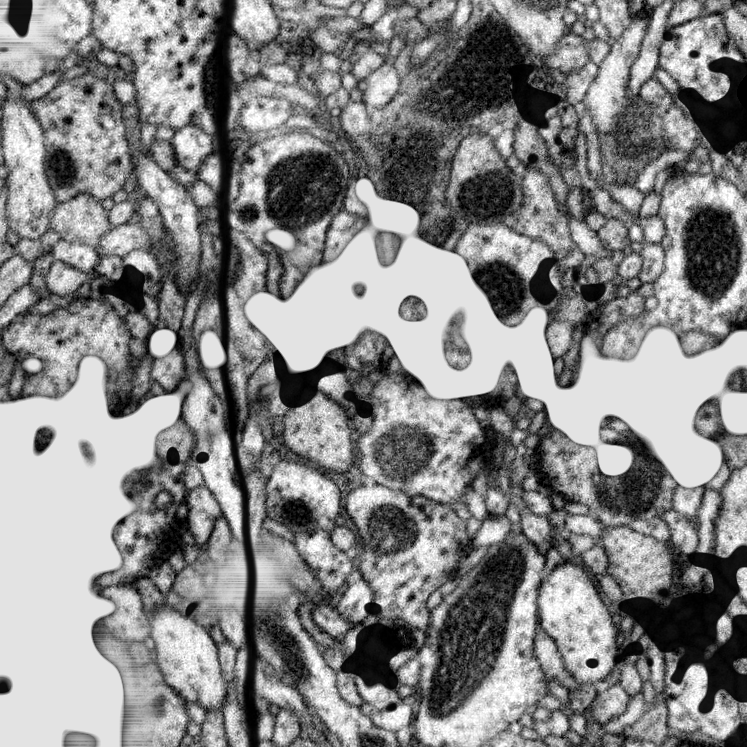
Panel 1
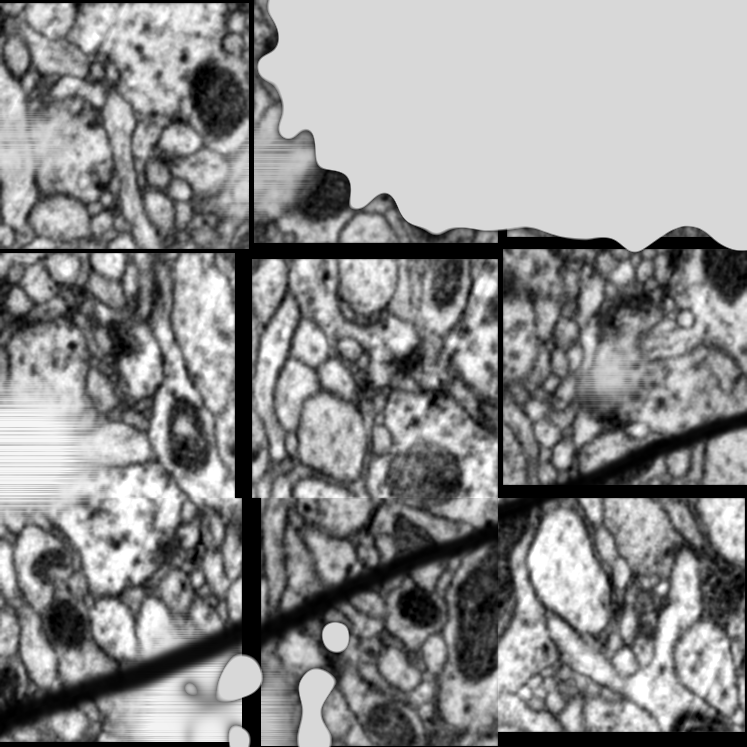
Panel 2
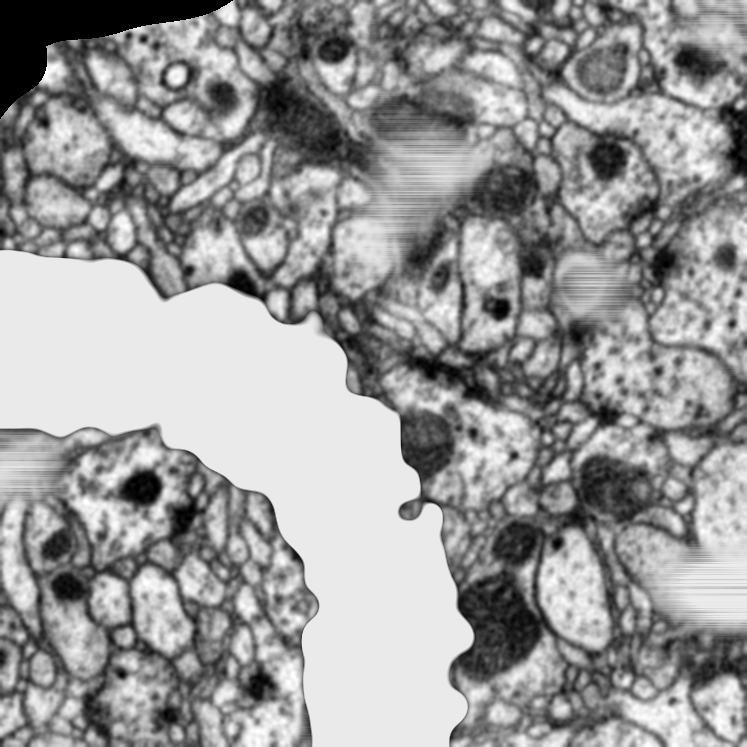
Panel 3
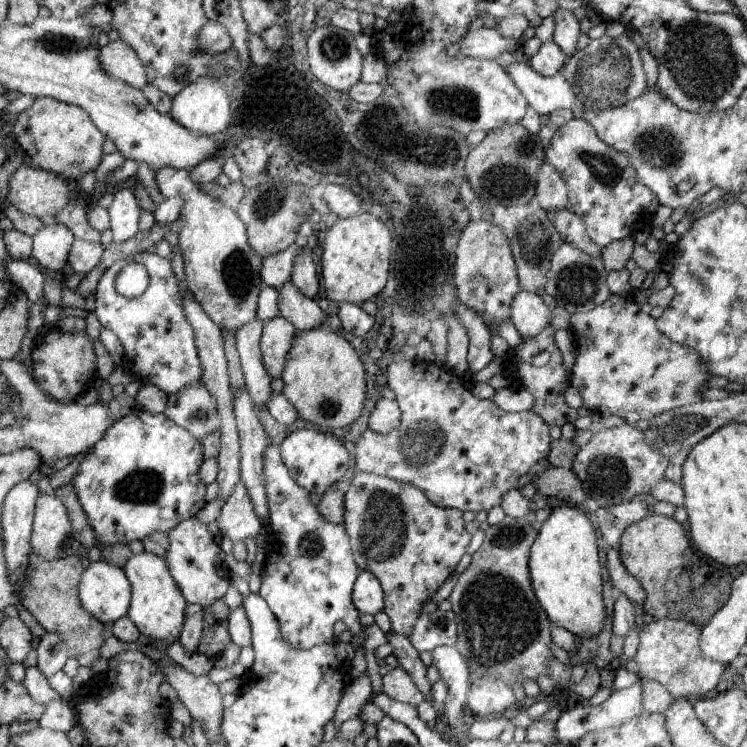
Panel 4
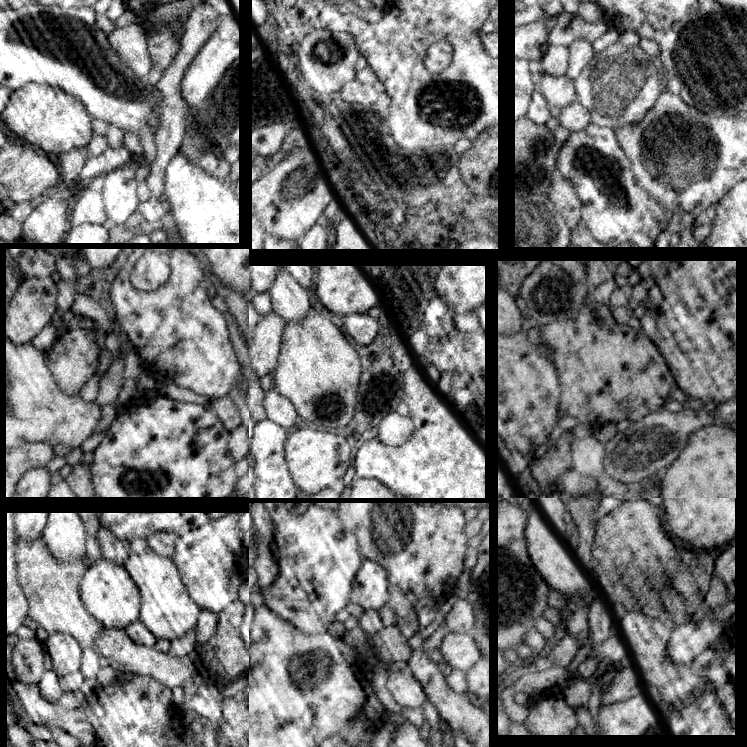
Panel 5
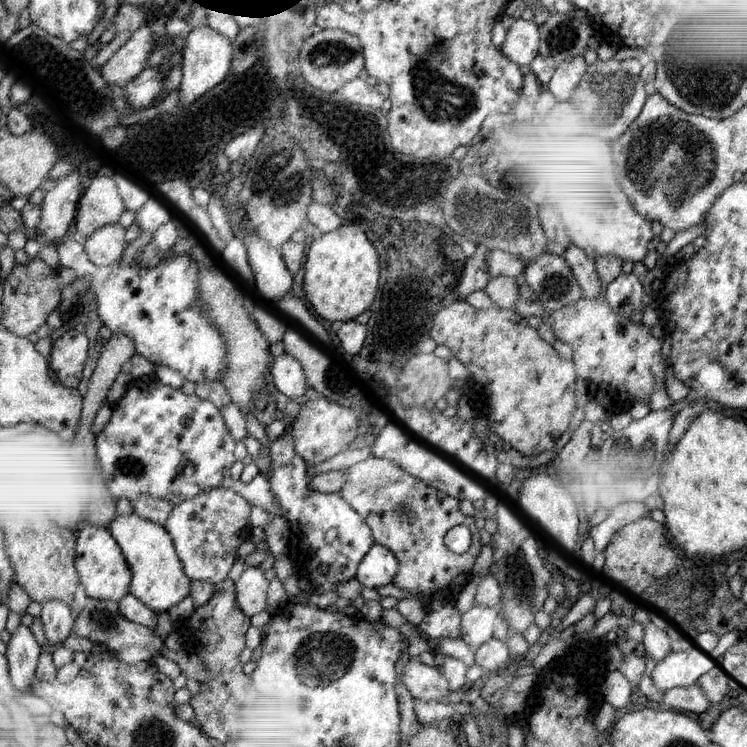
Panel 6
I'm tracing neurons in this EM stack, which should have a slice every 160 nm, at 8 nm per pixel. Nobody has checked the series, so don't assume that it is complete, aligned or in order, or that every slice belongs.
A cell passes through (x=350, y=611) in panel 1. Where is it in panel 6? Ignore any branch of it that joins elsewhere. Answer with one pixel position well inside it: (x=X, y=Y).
(x=378, y=569)

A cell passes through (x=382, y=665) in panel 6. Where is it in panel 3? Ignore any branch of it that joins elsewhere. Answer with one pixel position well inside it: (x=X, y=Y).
(x=265, y=741)

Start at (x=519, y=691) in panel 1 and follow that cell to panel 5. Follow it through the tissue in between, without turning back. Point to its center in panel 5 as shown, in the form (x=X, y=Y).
(x=508, y=595)

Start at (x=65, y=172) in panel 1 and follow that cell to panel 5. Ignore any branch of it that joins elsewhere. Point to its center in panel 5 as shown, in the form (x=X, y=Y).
(x=51, y=120)

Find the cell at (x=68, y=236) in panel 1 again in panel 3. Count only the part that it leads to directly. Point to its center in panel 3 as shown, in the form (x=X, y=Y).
(x=56, y=205)

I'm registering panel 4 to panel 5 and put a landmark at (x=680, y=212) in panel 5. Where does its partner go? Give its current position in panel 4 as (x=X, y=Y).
(x=669, y=212)

